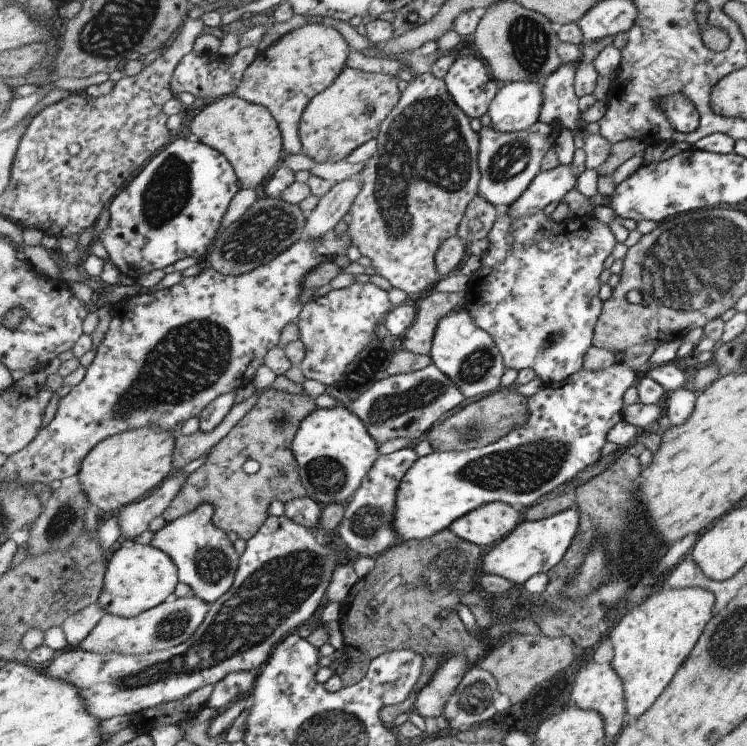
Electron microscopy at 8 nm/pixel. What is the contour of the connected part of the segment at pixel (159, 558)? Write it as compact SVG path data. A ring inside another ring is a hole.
M140 542L124 543L108 562L105 586L98 604L105 608L106 614L126 618L137 617L173 599L179 584L178 565L167 552L155 548L154 545Z

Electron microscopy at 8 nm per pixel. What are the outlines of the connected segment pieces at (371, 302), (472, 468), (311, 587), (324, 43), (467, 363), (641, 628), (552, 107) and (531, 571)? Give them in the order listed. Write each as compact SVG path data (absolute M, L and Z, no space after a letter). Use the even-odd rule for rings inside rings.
M367 282L366 284L354 283L349 288L334 290L325 296L311 300L304 304L302 315L297 319L300 328L300 340L306 350L306 356L298 365L303 376L308 380L316 380L325 386L333 386L345 379L349 364L359 356L361 350L368 346L377 336L379 324L384 324L386 317L394 310L389 301L389 294L383 288Z
M681 341L668 342L656 349L647 364L641 369L632 369L624 363L613 363L605 370L582 370L565 381L544 384L532 396L527 396L527 420L513 428L507 436L471 449L435 451L415 462L415 466L405 474L399 486L397 506L395 506L395 530L402 541L430 539L431 536L451 528L455 520L462 519L477 508L487 504L503 502L509 506L528 510L539 498L553 492L557 486L575 478L581 470L595 464L601 458L601 448L605 444L607 430L623 420L626 411L625 392L639 382L641 373L648 368L659 368L676 359L676 350Z
M286 515L281 517L270 516L259 532L248 541L247 549L241 554L240 568L235 578L234 587L232 587L231 591L227 592L220 600L217 600L217 602L210 606L210 612L207 614L206 620L199 626L195 635L187 639L186 642L165 651L151 651L142 654L122 654L119 652L102 654L99 652L87 652L87 650L82 650L78 647L73 649L67 647L59 653L47 668L44 669L47 669L51 676L59 676L61 680L69 680L71 684L79 684L79 688L83 690L83 700L87 700L87 708L89 708L89 712L93 712L95 716L109 719L114 716L125 716L127 714L132 716L139 715L140 717L155 714L159 707L163 707L167 703L175 702L175 700L185 700L187 696L194 695L195 692L201 690L201 688L218 684L227 674L261 670L267 663L267 660L271 659L274 652L273 648L283 643L287 637L299 628L299 626L305 625L309 618L313 618L313 614L315 614L317 608L321 606L323 596L327 594L327 586L329 586L329 582L335 578L335 566L341 565L338 559L343 559L339 557L337 553L337 551L331 550L329 543L325 542L321 536L313 532L311 528L305 528L305 526L302 526L295 520L291 520L291 518Z
M307 24L286 34L281 40L261 51L245 69L242 81L235 93L239 97L270 108L282 129L284 151L288 154L302 154L300 124L307 106L315 96L327 91L348 67L352 48L345 36L323 24Z
M465 305L447 314L437 326L431 354L432 363L457 384L467 402L491 395L501 389L507 366L499 346L489 332L475 324Z
M701 587L657 588L642 603L628 610L610 633L614 652L611 661L615 672L622 677L626 693L626 709L629 717L637 719L657 702L659 696L674 679L675 672L691 652L707 621L713 616L714 593Z
M563 64L545 81L541 110L542 123L553 124L559 121L562 129L571 130L575 134L583 123L576 92L577 68L578 65Z
M578 507L539 521L524 520L514 532L497 546L486 550L483 559L483 574L507 578L522 587L535 574L548 574L570 551L575 536L582 527L582 510Z

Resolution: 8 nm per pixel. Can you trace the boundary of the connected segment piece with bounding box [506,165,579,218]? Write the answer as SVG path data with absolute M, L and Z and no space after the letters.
M559 165L553 170L540 173L530 188L527 188L526 194L506 210L515 218L538 214L551 202L559 203L569 195L574 190L578 177L572 165Z

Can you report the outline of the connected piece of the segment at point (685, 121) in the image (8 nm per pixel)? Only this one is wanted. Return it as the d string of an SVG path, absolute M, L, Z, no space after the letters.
M677 92L673 96L665 96L659 106L671 120L675 131L688 134L697 128L697 110L681 92Z

